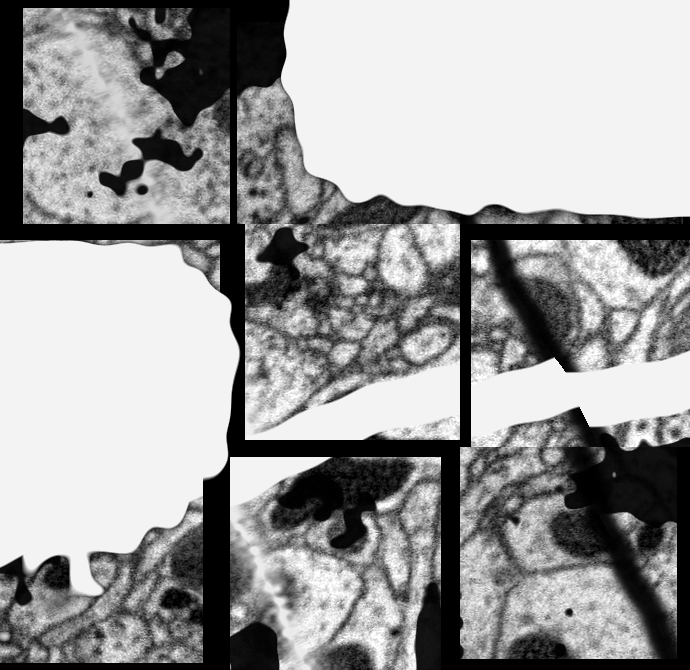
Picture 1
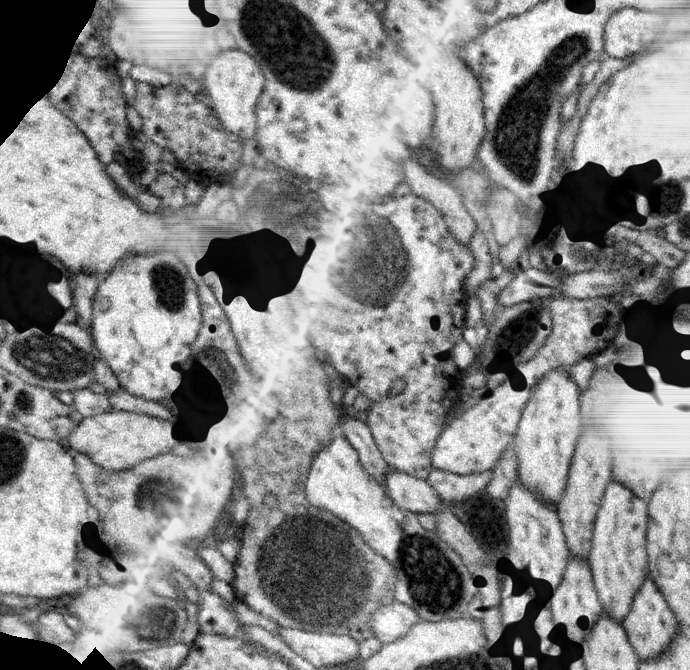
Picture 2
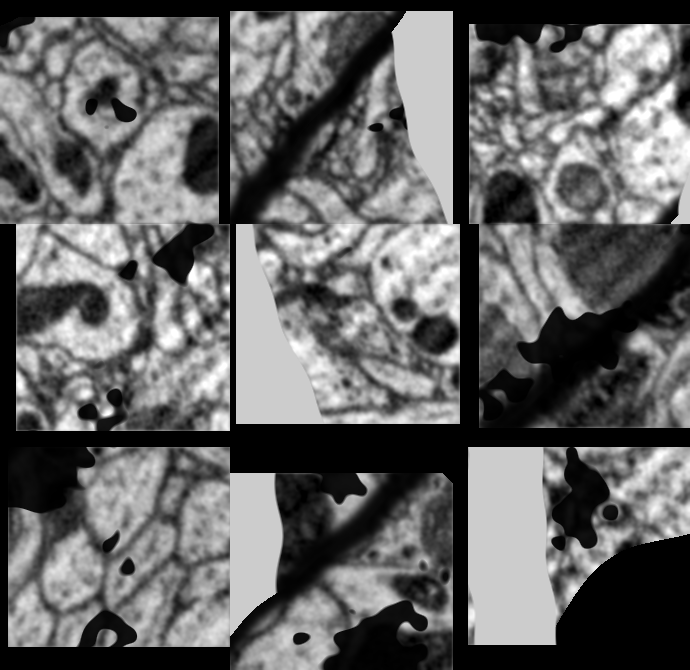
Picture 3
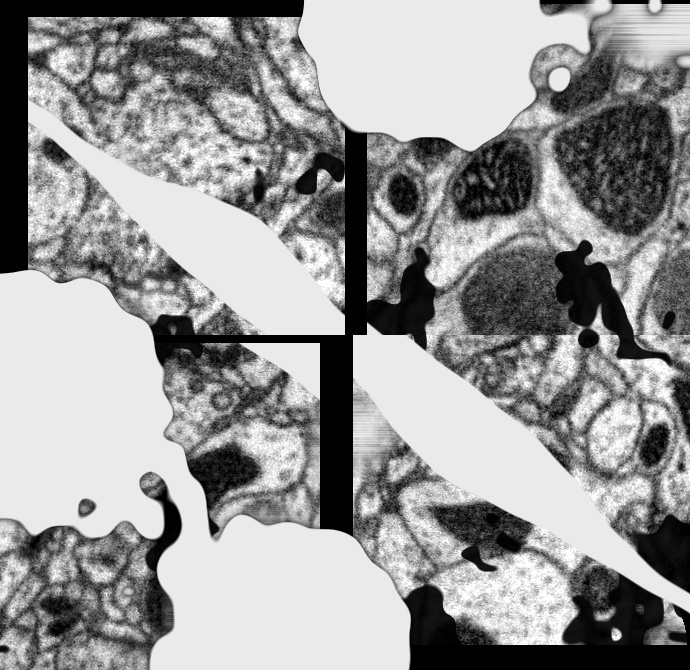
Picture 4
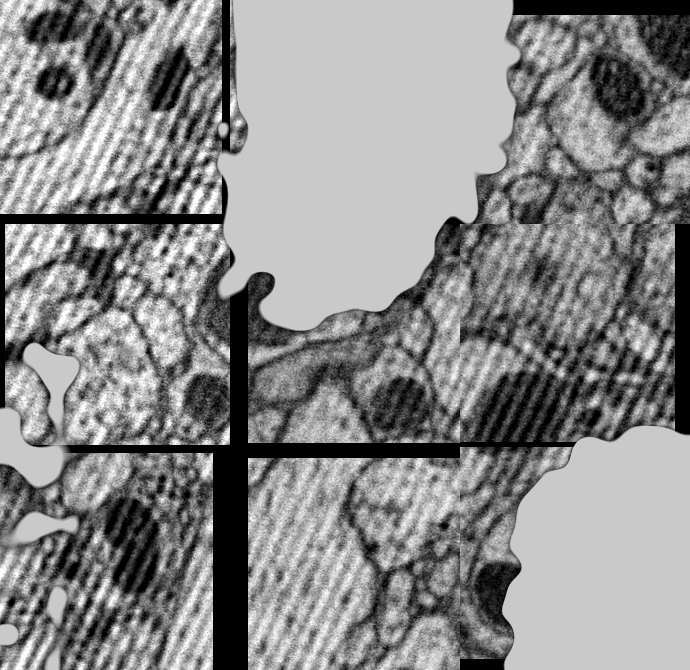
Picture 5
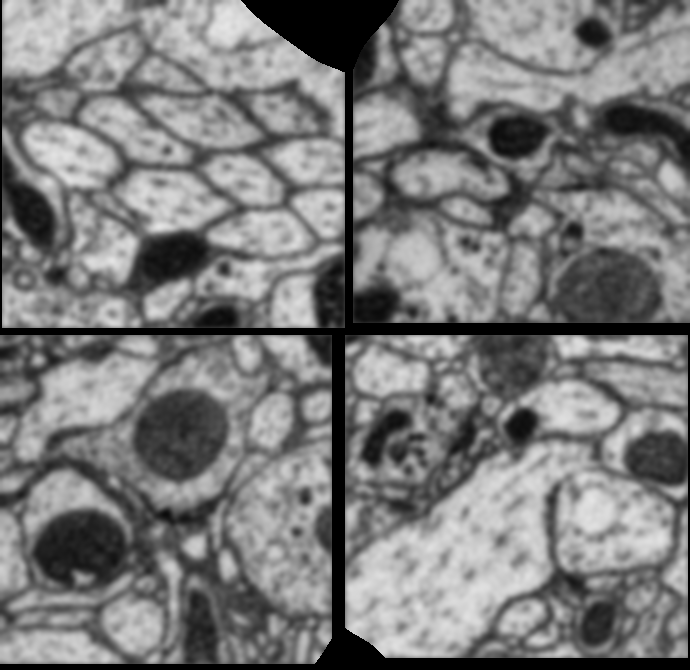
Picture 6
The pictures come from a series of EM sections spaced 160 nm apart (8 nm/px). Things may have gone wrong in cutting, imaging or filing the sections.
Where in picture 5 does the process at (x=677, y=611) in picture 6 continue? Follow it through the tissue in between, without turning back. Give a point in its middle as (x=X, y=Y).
(x=463, y=557)

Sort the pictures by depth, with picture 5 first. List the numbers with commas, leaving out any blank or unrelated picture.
5, 6, 2, 3, 4, 1

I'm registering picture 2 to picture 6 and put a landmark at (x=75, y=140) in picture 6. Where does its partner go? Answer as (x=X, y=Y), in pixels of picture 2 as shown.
(x=567, y=390)

